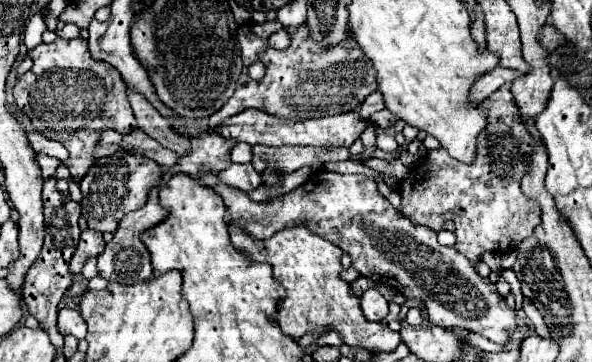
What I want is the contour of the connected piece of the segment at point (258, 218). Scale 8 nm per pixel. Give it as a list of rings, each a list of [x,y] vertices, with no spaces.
[[[202,171],[200,181],[212,187],[226,203],[228,223],[240,227],[254,239],[268,239],[280,229],[306,225],[314,235],[332,241],[352,257],[352,267],[372,279],[396,289],[406,299],[422,299],[432,325],[462,327],[478,333],[492,343],[506,345],[516,331],[516,311],[496,291],[490,279],[480,277],[456,247],[444,247],[436,239],[436,231],[414,225],[386,197],[378,193],[376,181],[366,175],[340,175],[330,171],[312,173],[298,189],[270,199],[266,203],[252,201],[244,191],[232,189],[218,179],[216,173]]]

